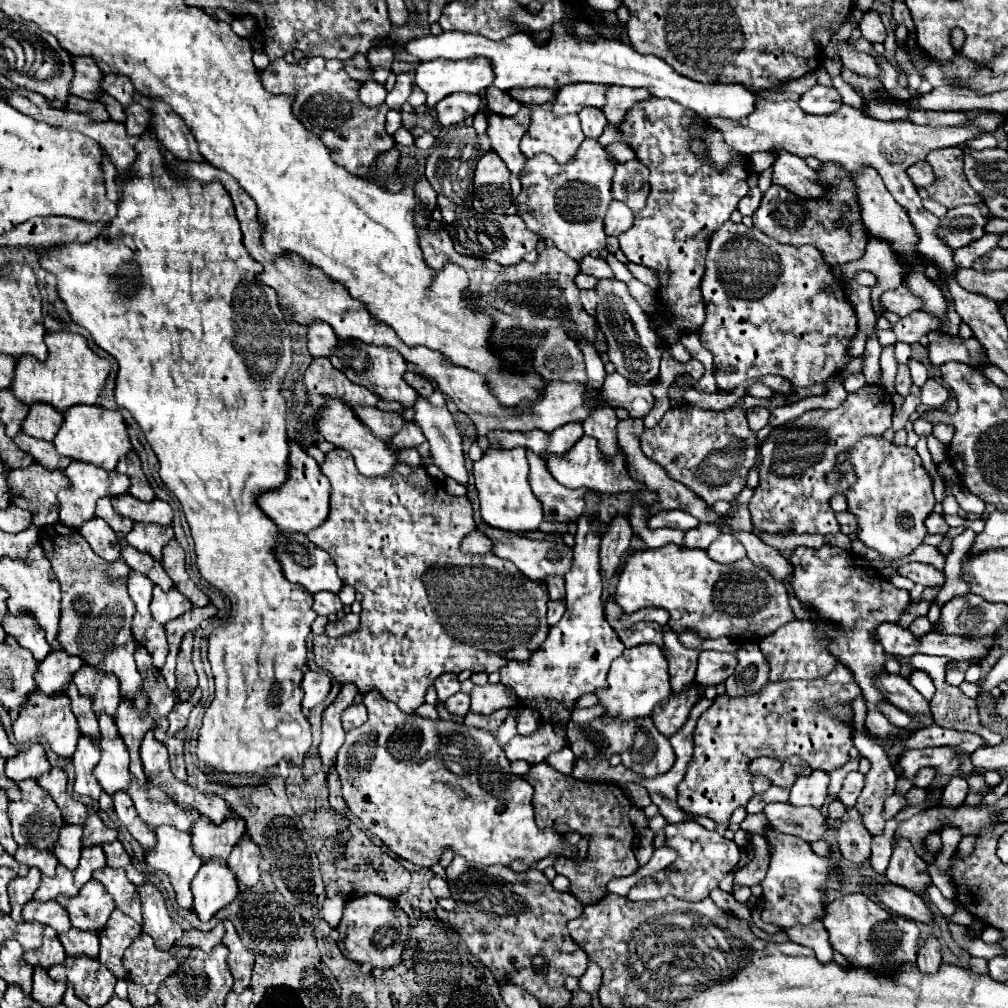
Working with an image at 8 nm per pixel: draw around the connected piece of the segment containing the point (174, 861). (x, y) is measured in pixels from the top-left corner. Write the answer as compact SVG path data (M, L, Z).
M170 825L156 827L154 833L156 845L146 851L146 863L154 869L166 871L174 885L178 905L182 909L192 909L190 883L202 865L200 857L192 849L192 837L190 833Z

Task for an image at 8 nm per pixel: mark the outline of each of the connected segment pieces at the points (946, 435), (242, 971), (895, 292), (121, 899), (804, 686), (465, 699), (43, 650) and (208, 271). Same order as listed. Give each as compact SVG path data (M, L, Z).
M936 423L934 425L934 435L944 443L944 445L950 445L952 437L954 437L954 427L952 425L944 425L944 423Z
M224 921L226 927L226 935L222 939L224 945L228 945L230 955L228 955L228 967L234 975L234 987L232 991L242 993L248 985L250 985L250 973L252 973L252 965L254 965L254 955L242 945L234 925L230 921Z
M904 285L884 293L882 301L884 301L886 311L894 311L894 313L898 313L902 317L910 315L916 309L922 309L922 299L918 295L914 295L912 291L904 289Z
M104 867L94 873L96 881L102 881L102 885L108 889L108 893L114 897L116 907L124 913L128 913L134 921L142 921L142 911L140 911L140 897L136 887L128 881L124 869L112 869Z
M840 661L832 673L828 673L824 679L816 681L778 681L768 683L758 693L752 693L748 697L730 697L728 693L716 695L710 709L706 709L694 729L694 753L688 763L686 775L678 785L678 805L682 811L692 815L706 815L714 819L716 823L728 825L728 819L736 807L744 807L754 795L760 795L770 789L770 779L752 775L748 771L748 765L762 757L762 755L780 755L788 758L794 755L802 757L812 769L820 771L832 771L836 767L842 767L850 757L848 751L852 747L852 735L850 727L842 721L828 717L826 709L814 709L814 705L838 705L838 703L852 703L860 693L860 687L856 685L852 671L844 667Z
M458 693L458 695L452 695L448 701L446 701L446 709L452 713L452 715L458 715L458 717L464 717L470 709L470 697L466 693Z
M6 613L6 617L2 619L2 627L8 635L16 637L16 641L26 647L36 661L42 661L48 653L50 653L50 645L44 637L44 629L40 629L40 625L36 623L36 619L28 613L24 615L10 615Z
M142 133L140 141L134 145L138 157L134 165L130 167L130 177L124 181L122 199L118 203L118 215L108 223L106 229L100 231L96 239L90 243L66 243L56 245L50 251L40 249L40 265L42 269L56 275L56 291L60 299L66 305L68 315L72 321L84 329L90 331L94 343L110 353L118 361L118 377L116 377L116 389L114 397L118 407L124 407L132 413L132 417L138 421L140 429L146 435L146 441L152 445L152 451L156 453L160 461L160 477L166 483L170 491L176 493L176 497L182 503L186 521L190 525L190 533L196 547L196 567L200 575L210 583L216 585L222 593L226 593L232 601L232 613L230 619L226 619L218 629L212 631L208 641L208 661L212 665L216 691L214 699L208 705L204 713L204 721L198 733L198 759L204 763L210 763L214 769L222 771L262 771L268 767L278 765L280 759L286 759L290 763L300 763L306 757L306 751L312 745L310 737L310 723L302 713L302 689L300 689L300 677L302 667L306 665L306 637L310 635L310 623L316 619L316 613L312 613L312 595L304 593L300 585L292 585L290 581L284 581L284 575L280 573L280 565L272 561L272 537L276 537L278 527L264 515L264 511L256 505L256 497L268 489L276 489L276 485L286 481L288 475L288 435L286 435L286 403L280 395L284 373L292 365L292 339L288 333L286 317L278 305L276 291L268 285L258 281L258 275L262 273L262 267L254 263L242 243L242 232L236 211L232 209L232 201L228 191L220 181L200 183L190 177L178 179L168 173L168 167L164 163L162 155L162 143L152 137L152 133Z

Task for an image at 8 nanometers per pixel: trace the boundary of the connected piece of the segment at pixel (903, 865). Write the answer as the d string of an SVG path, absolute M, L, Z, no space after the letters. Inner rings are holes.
M900 841L900 845L894 847L886 877L890 883L906 887L918 895L924 895L932 885L928 865L916 855L908 841Z

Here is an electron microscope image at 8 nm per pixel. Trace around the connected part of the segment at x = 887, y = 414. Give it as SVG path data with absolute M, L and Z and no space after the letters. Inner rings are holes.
M864 385L862 389L858 389L854 393L848 393L846 401L836 409L830 409L830 411L812 409L812 411L806 411L802 417L798 417L794 421L788 421L786 425L774 429L764 439L764 443L760 447L760 455L762 455L760 483L758 483L754 495L748 503L754 527L758 527L762 531L768 531L768 533L780 533L780 535L784 535L788 531L794 531L794 533L820 533L820 535L838 533L840 525L836 525L836 517L834 517L834 511L830 509L828 501L834 493L842 493L846 489L848 481L846 481L844 473L852 471L852 467L848 463L838 461L838 455L846 453L850 449L852 441L856 441L864 435L884 435L884 431L892 425L890 423L892 411L894 411L892 397L880 385ZM834 469L838 469L842 473L842 477L840 477L838 483L828 483L826 477Z

